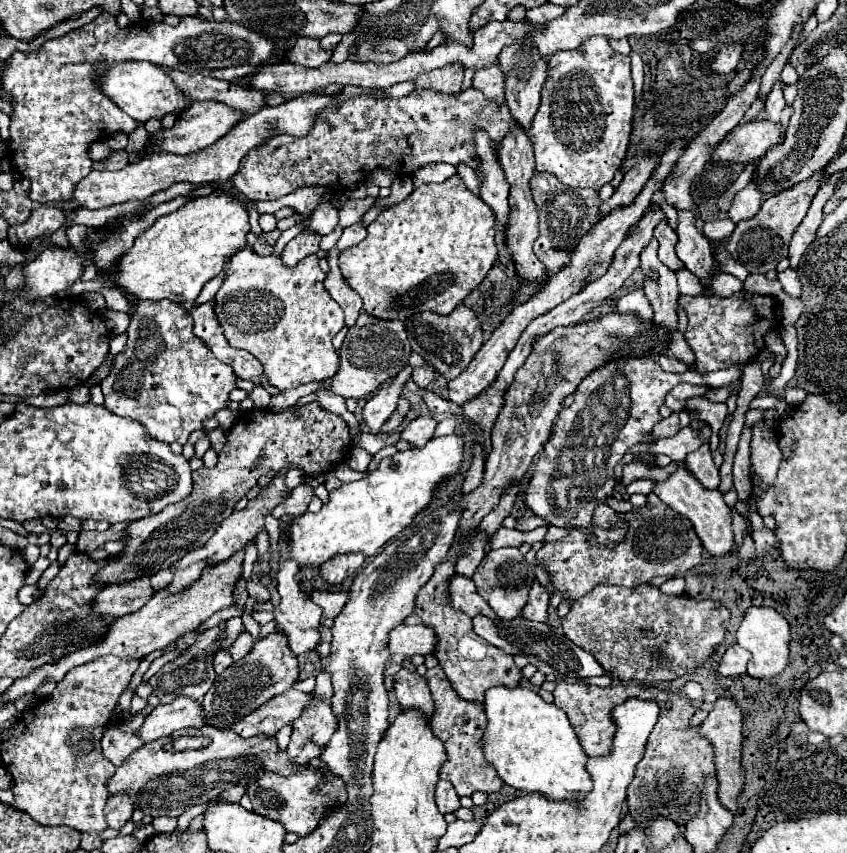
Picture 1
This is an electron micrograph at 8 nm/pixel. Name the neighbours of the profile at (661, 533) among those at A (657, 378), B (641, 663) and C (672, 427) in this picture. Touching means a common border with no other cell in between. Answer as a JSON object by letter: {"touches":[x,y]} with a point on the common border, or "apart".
{"A":{"touches":[599,543]},"B":{"touches":[611,584]},"C":"apart"}

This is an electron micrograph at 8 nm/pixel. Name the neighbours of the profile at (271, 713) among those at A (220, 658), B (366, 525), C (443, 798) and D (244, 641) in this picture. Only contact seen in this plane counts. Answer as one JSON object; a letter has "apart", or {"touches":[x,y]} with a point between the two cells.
{"A":"apart","B":"apart","C":"apart","D":"apart"}

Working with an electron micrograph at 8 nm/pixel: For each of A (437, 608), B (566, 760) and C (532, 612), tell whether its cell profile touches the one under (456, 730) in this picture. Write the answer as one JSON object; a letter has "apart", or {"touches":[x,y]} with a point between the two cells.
{"A":{"touches":[455,689]},"B":{"touches":[481,745]},"C":"apart"}

